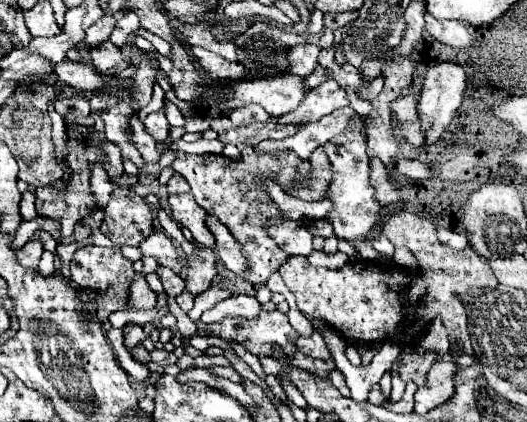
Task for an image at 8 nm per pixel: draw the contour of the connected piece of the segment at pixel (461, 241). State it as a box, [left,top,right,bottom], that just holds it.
[437,228,469,250]

